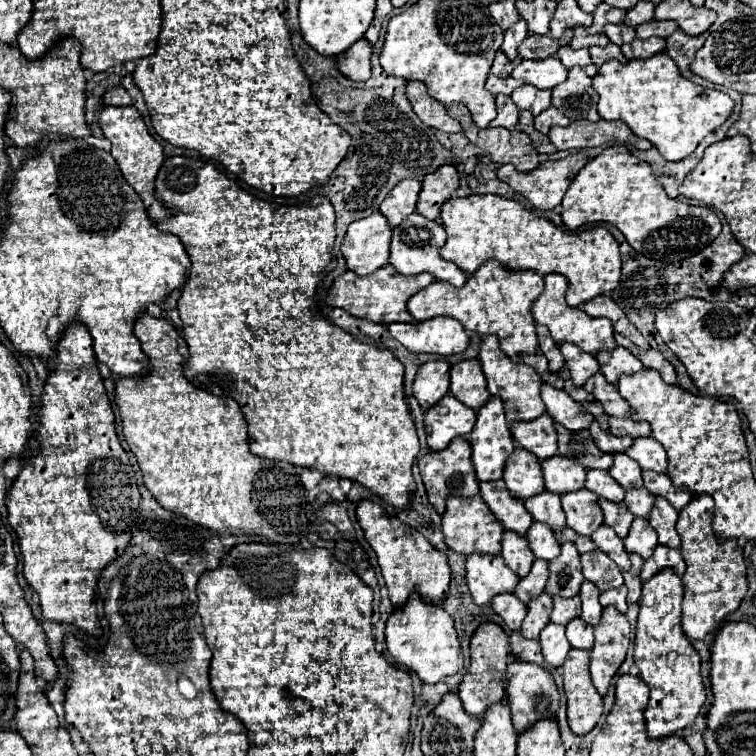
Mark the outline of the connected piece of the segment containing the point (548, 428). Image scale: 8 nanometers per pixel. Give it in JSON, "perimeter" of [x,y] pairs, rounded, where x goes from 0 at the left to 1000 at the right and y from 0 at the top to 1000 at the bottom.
{"perimeter":[[[717,548],[714,553],[701,558],[680,558],[677,577],[690,593],[701,595],[714,608],[722,608],[735,601],[738,577],[733,571],[733,556],[725,548]]]}

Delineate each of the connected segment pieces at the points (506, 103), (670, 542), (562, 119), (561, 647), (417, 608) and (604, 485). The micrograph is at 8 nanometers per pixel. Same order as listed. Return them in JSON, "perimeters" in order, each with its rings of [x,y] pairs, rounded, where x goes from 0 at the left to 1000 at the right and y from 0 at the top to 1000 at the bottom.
{"perimeters":[[[[659,124],[656,127],[656,146],[659,146],[659,153],[648,161],[651,167],[664,167],[664,169],[672,169],[672,172],[683,172],[685,169],[688,146],[680,140],[675,127]]],[[[868,659],[865,672],[860,677],[860,696],[868,701],[873,720],[884,722],[884,725],[899,725],[899,709],[894,704],[894,688],[897,688],[897,675],[889,672],[886,664],[881,664],[881,659]]],[[[728,140],[728,143],[722,143],[722,146],[709,156],[709,169],[712,169],[717,177],[725,177],[725,172],[728,172],[730,167],[735,167],[735,164],[749,167],[751,161],[754,161],[754,159],[751,159],[738,143]]],[[[728,823],[714,836],[714,854],[717,854],[717,868],[728,881],[733,881],[733,884],[743,881],[749,873],[749,865],[754,860],[754,852],[746,841],[746,828]]],[[[545,786],[532,807],[519,810],[508,839],[519,870],[526,878],[548,886],[563,905],[579,905],[582,899],[611,886],[611,857],[601,833],[601,820],[587,810],[585,802],[569,802],[553,786]]],[[[778,622],[775,627],[775,646],[791,653],[794,659],[802,659],[807,664],[823,664],[825,661],[825,646],[810,635],[810,630],[799,622]]]]}

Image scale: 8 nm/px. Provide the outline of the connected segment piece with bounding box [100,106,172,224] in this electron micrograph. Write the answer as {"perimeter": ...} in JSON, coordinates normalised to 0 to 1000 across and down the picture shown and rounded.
{"perimeter":[[[143,140],[132,148],[132,169],[138,175],[138,180],[148,188],[148,198],[146,204],[151,206],[151,212],[156,214],[159,220],[159,228],[164,230],[167,241],[185,257],[185,262],[190,265],[190,272],[193,272],[193,280],[196,286],[209,296],[220,288],[228,286],[228,278],[220,275],[214,267],[206,265],[204,259],[204,235],[209,230],[209,222],[214,220],[214,212],[217,209],[217,201],[214,201],[214,193],[198,180],[185,148],[177,143],[177,140],[169,140],[169,143],[151,143],[151,140]]]}

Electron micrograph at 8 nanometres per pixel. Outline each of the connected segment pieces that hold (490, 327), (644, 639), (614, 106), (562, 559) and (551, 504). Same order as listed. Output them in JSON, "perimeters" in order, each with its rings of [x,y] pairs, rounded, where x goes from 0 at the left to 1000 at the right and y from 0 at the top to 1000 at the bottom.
{"perimeters":[[[[656,344],[638,349],[611,381],[603,381],[593,373],[571,373],[558,381],[540,397],[540,413],[550,423],[566,423],[574,418],[595,418],[614,429],[616,437],[632,439],[635,444],[656,442],[661,447],[661,463],[683,474],[688,468],[709,468],[712,466],[712,444],[709,426],[704,418],[704,399],[717,389],[720,368],[701,357],[669,357]]],[[[889,754],[870,757],[849,775],[839,876],[847,884],[847,897],[860,910],[860,929],[852,939],[854,966],[860,976],[878,976],[910,963],[921,952],[934,926],[926,894],[926,868],[899,831],[902,791],[905,772]]],[[[868,71],[854,79],[820,85],[804,79],[791,90],[783,108],[791,122],[791,148],[802,159],[823,159],[831,169],[862,188],[862,193],[886,214],[913,206],[923,188],[944,175],[968,148],[971,135],[952,119],[934,119],[902,103],[897,87],[884,71]]],[[[749,717],[741,725],[741,735],[728,743],[728,767],[722,783],[730,788],[757,791],[767,783],[767,772],[772,770],[767,733],[762,730],[757,717]]],[[[720,648],[717,653],[709,653],[709,656],[698,659],[693,664],[693,669],[709,690],[717,690],[717,693],[728,696],[733,704],[743,701],[746,693],[749,693],[749,683],[746,683],[746,675],[741,669],[738,653],[730,653],[730,651]]]]}

